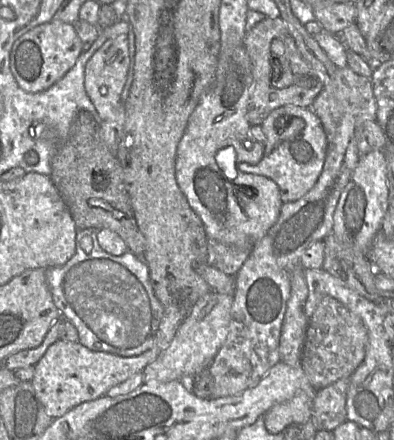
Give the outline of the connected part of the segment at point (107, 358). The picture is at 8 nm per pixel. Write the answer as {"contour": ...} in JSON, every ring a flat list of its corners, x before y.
{"contour":[[171,304,164,308,153,346,134,356,120,356,109,352,94,351,79,342,57,340,51,344,41,359,34,365,31,383,47,414,55,419,71,408,106,395,113,386,130,376,142,372,171,343,178,327,186,318,188,309]]}

